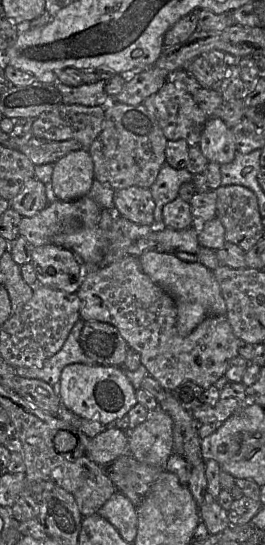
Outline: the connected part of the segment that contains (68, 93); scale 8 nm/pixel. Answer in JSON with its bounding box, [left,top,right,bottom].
[54,81,110,107]

